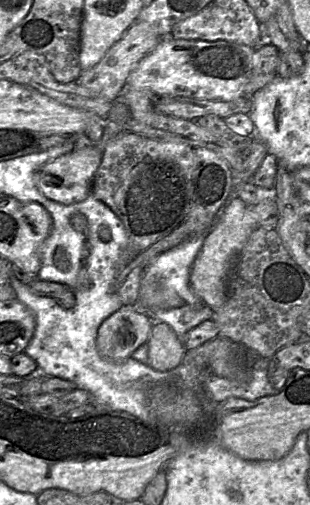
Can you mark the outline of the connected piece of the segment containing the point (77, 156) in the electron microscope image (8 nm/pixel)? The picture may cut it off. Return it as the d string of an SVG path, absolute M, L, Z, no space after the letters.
M100 143L76 149L40 165L34 172L34 182L44 196L55 202L69 205L83 201L91 193L93 177L102 154Z

